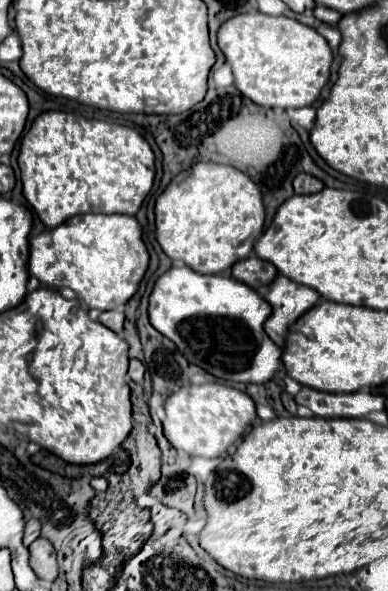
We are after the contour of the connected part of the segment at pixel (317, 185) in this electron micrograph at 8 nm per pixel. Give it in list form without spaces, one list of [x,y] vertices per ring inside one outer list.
[[[299,174],[295,180],[293,180],[293,188],[295,188],[295,194],[313,194],[313,192],[319,192],[325,188],[325,184],[311,176],[311,174]]]

